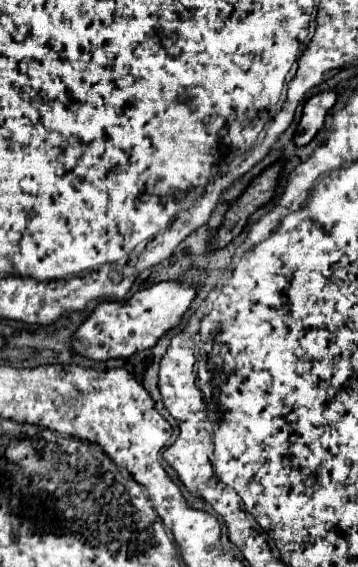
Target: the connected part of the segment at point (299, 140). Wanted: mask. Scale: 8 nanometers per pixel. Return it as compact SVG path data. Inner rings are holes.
M336 91L318 93L318 95L314 95L306 101L300 123L298 123L298 129L296 129L294 139L292 139L296 147L308 145L314 139L318 129L324 125L324 115L334 105L334 101L336 101Z

